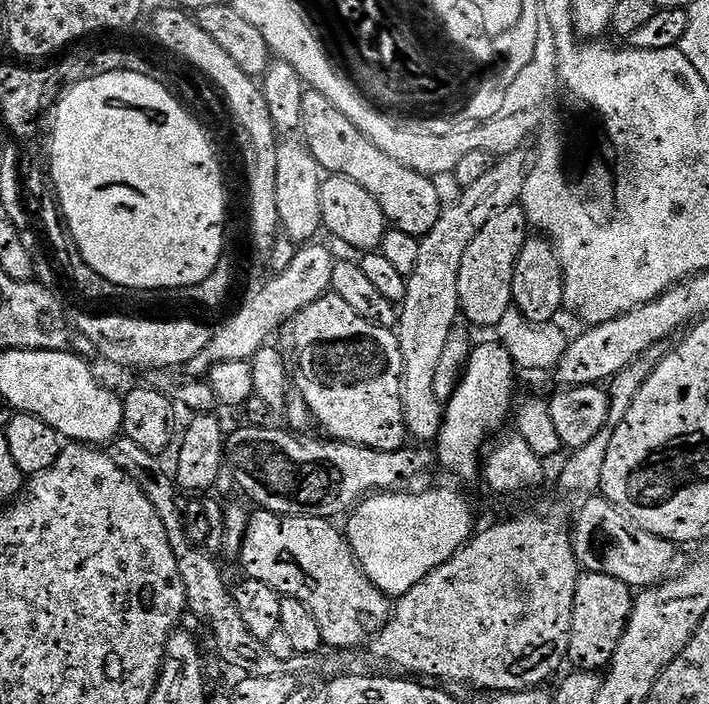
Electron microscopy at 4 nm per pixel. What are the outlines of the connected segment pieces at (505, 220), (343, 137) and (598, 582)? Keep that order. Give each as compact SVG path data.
M515 206L491 218L474 238L466 258L461 262L458 274L460 312L469 325L477 324L480 328L491 329L506 314L508 308L513 307L512 279L516 269L516 259L520 247L529 236L530 229L528 220L524 217L524 209Z
M311 90L302 98L303 143L325 173L333 176L349 176L362 186L378 202L384 211L385 221L393 229L423 238L438 222L442 211L440 192L429 177L407 168L378 148L362 131L346 118L341 110L331 104L325 95Z
M585 571L576 581L572 607L572 633L568 635L567 663L582 672L599 673L611 665L618 642L632 613L633 589L604 572Z

